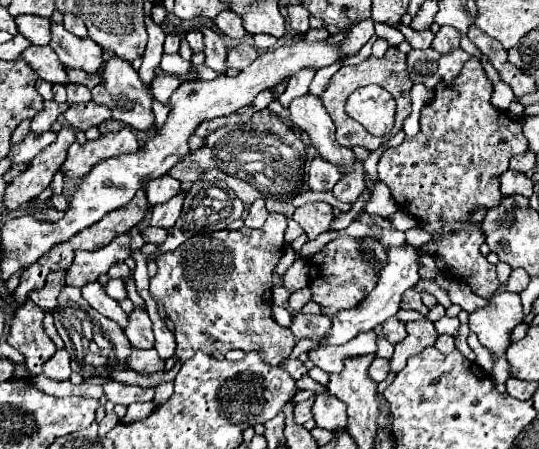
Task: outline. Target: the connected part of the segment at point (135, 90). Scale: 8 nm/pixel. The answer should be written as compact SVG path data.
M112 57L110 61L104 63L104 67L102 67L102 83L94 87L92 99L98 101L98 103L108 105L112 109L112 117L126 123L126 125L130 125L132 129L148 131L156 123L154 111L152 111L152 103L154 103L152 87L146 85L138 77L138 73L132 69L132 65L128 61L122 61L118 57Z

